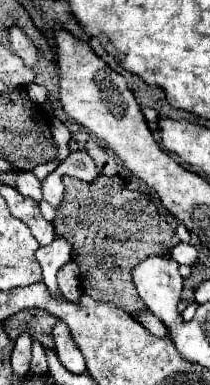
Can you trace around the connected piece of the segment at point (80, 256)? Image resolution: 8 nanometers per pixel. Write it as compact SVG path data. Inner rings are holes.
M69 180L69 184L65 182L65 188L69 188L65 194L71 194L71 196L65 196L67 200L67 206L61 206L57 208L55 212L55 220L53 220L53 226L55 226L55 234L65 238L73 250L71 250L71 260L77 262L79 270L81 270L81 290L95 298L95 300L103 300L103 302L115 302L119 308L123 308L125 312L129 314L135 314L139 310L145 310L143 306L143 300L139 298L137 290L135 290L135 284L131 282L131 270L133 266L137 266L143 258L149 258L149 256L163 256L163 254L169 254L173 246L179 244L179 238L175 234L175 228L177 228L177 218L171 216L163 204L153 196L153 194L143 194L143 192L135 192L135 190L127 190L123 186L119 186L115 182L115 210L99 210L99 212L79 212L79 210L73 210L75 206L79 208L81 202L85 202L85 194L83 198L79 190L75 190L75 182Z

